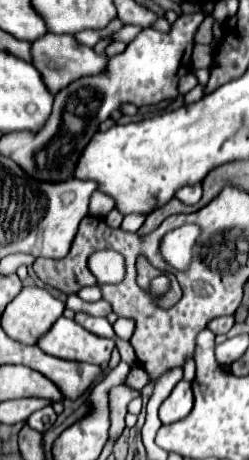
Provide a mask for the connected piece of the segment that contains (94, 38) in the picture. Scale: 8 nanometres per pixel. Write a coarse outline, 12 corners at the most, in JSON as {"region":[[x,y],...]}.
{"region":[[83,30],[75,34],[79,44],[93,48],[105,32]]}

